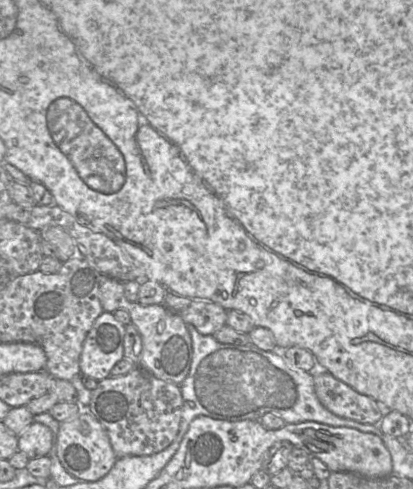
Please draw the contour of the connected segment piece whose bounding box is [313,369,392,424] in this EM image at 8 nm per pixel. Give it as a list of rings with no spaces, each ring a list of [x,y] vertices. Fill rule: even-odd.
[[[313,372],[314,389],[320,403],[333,414],[364,424],[379,424],[390,410],[385,404],[361,394],[329,372]]]

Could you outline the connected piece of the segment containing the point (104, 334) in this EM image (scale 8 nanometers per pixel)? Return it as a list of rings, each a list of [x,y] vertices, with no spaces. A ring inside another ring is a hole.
[[[103,311],[94,321],[80,355],[81,375],[101,381],[124,359],[126,327],[112,312]]]

